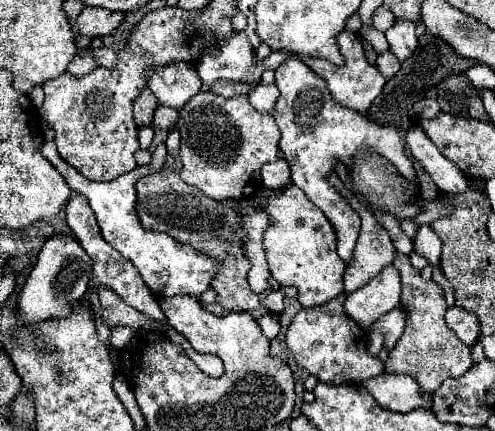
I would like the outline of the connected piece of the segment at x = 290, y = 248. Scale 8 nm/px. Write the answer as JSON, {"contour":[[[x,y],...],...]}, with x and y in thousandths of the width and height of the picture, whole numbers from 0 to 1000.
{"contour":[[[584,427],[568,441],[535,445],[535,459],[527,459],[527,487],[543,501],[543,524],[531,538],[531,575],[539,589],[547,640],[568,664],[596,664],[600,668],[600,696],[612,715],[648,710],[665,701],[669,691],[685,687],[693,677],[693,636],[701,617],[689,608],[689,599],[677,585],[677,538],[657,497],[632,478],[632,469],[616,455],[612,441],[604,441],[596,427]]]}

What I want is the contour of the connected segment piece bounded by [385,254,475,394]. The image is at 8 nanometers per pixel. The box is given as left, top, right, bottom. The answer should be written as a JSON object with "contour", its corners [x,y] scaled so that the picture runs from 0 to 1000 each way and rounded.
{"contour":[[[802,589],[792,615],[810,631],[810,650],[814,650],[810,715],[822,729],[822,747],[818,747],[818,770],[810,789],[790,812],[778,840],[778,863],[782,868],[822,868],[842,882],[855,910],[875,914],[899,877],[931,872],[939,858],[947,858],[952,845],[960,845],[952,835],[952,807],[935,798],[899,747],[899,724],[903,724],[899,673],[875,650],[859,654],[851,636],[834,626],[828,596],[818,589]]]}

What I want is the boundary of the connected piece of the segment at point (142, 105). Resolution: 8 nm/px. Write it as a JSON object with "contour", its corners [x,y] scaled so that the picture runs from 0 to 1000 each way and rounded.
{"contour":[[[297,204],[297,209],[289,209],[285,223],[273,232],[273,246],[269,246],[273,288],[277,288],[281,297],[305,292],[313,255],[317,255],[317,227],[313,227],[313,218],[305,218],[305,209]]]}

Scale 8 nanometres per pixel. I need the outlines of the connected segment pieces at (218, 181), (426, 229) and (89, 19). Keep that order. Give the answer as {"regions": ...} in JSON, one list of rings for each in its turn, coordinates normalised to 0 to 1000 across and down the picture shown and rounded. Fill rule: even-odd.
{"regions":[[[[402,213],[378,237],[362,260],[358,297],[366,306],[366,413],[382,432],[402,436],[430,464],[491,464],[507,459],[527,436],[527,385],[560,367],[564,297],[552,283],[552,269],[539,260],[519,260],[503,241],[503,223],[451,227],[430,213]]],[[[869,522],[848,524],[836,564],[836,582],[846,585],[851,594],[863,599],[871,617],[887,617],[887,594],[891,594],[891,557],[875,538]]],[[[168,19],[156,42],[156,65],[168,84],[180,88],[216,84],[248,51],[248,42],[248,28],[224,28],[212,19]]]]}

